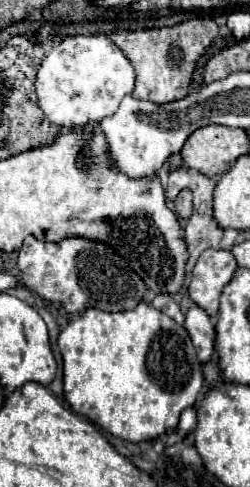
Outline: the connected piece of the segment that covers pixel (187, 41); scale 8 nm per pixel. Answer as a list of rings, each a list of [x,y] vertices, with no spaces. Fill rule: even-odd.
[[[209,17],[191,18],[181,25],[165,29],[145,31],[119,31],[111,35],[111,41],[129,57],[135,67],[135,99],[147,99],[153,103],[179,101],[189,93],[189,83],[197,59],[205,53],[217,35],[217,25]]]

